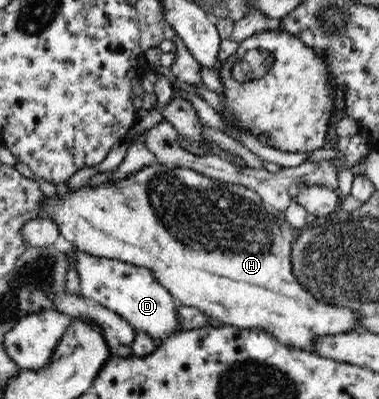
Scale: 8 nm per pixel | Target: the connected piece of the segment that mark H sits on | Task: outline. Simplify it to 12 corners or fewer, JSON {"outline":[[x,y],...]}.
{"outline":[[148,165],[44,196],[93,256],[313,351],[363,331],[292,272],[258,193]]}

